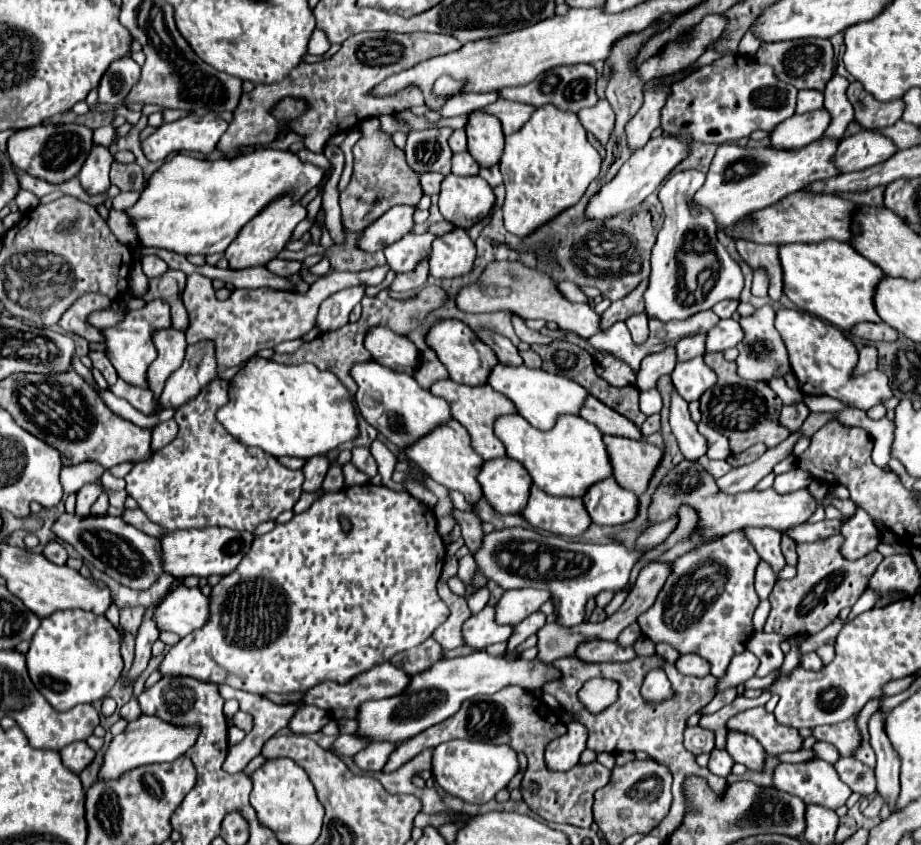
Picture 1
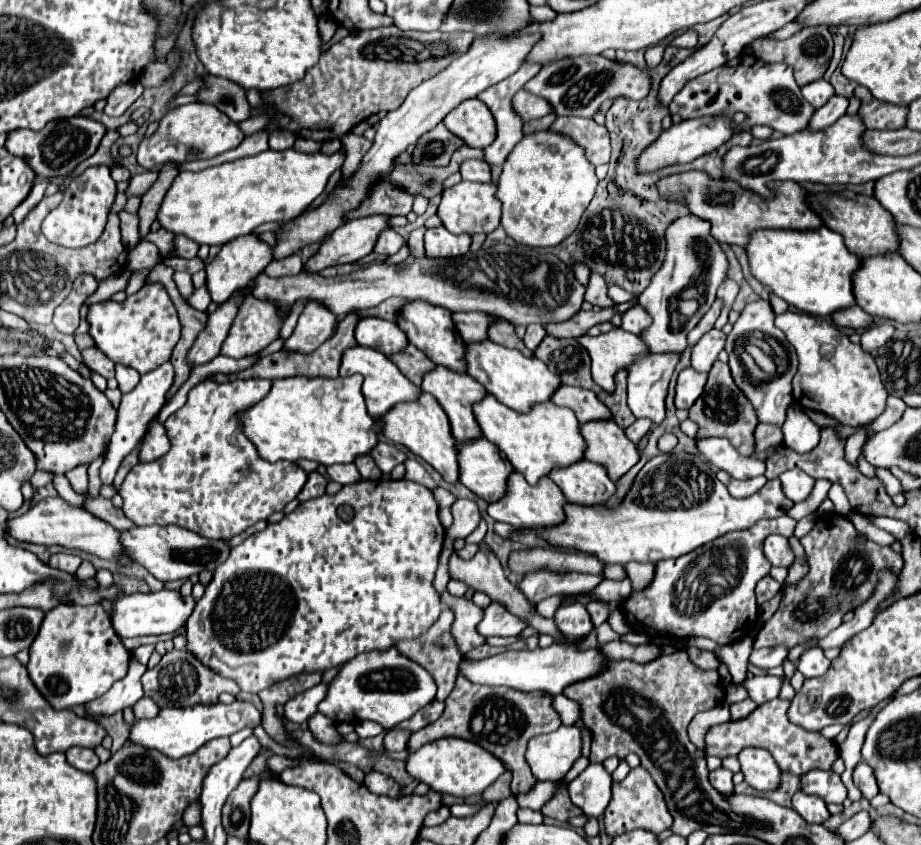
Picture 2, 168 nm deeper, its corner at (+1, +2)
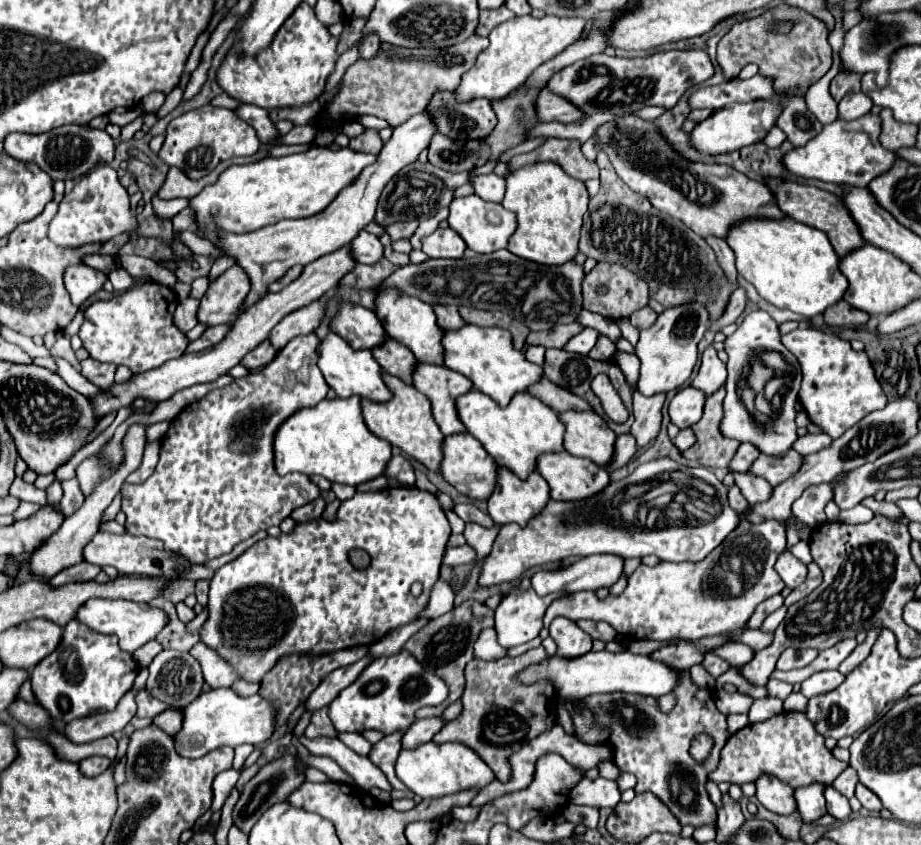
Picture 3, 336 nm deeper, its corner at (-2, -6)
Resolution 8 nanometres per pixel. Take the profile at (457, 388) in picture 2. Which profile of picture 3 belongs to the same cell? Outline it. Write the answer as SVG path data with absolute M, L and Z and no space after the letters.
M416 362L412 384L430 400L432 416L444 436L464 430L464 424L458 420L454 402L472 388L472 382L466 376L452 372L446 366Z

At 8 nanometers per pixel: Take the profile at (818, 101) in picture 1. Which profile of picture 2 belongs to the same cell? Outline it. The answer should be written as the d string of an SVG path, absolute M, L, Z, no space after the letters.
M817 80L817 82L813 82L813 84L803 86L803 88L801 88L801 94L803 94L803 98L805 98L813 108L819 108L819 106L823 106L823 104L835 94L835 90L833 90L833 86L831 86L827 80Z

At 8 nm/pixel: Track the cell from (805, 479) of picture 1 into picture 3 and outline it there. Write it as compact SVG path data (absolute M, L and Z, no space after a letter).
M818 484L810 486L802 492L802 496L792 504L792 512L798 520L806 522L812 528L818 528L826 522L824 506L832 500L832 486L830 484Z

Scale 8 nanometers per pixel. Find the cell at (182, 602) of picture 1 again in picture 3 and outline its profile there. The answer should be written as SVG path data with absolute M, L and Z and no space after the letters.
M92 598L82 608L78 608L76 616L78 622L84 622L92 632L98 634L114 634L120 640L120 648L124 652L134 652L136 648L144 646L148 640L156 638L158 632L166 626L168 616L160 608L152 608L142 602L130 602L130 600L102 600Z

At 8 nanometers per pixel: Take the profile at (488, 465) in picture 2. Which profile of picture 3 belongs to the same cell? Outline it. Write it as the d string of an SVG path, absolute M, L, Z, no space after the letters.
M460 432L460 434L452 434L452 436L444 438L440 474L458 492L462 492L470 498L476 498L476 500L488 500L488 496L492 494L492 488L496 484L496 470L498 470L498 464L494 462L494 458L484 450L482 444L478 444L478 440L472 434Z

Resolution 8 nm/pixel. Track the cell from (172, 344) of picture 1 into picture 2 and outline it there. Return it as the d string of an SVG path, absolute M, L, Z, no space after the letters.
M165 362L159 368L155 368L153 372L147 372L141 376L141 382L135 386L133 392L123 394L123 400L119 404L119 414L117 414L117 424L115 424L115 432L111 436L111 444L109 444L109 452L105 456L105 462L101 466L101 482L103 484L111 484L115 478L115 472L121 464L121 460L139 444L139 440L145 434L145 428L149 424L149 420L163 408L165 404L165 394L173 384L173 364Z

